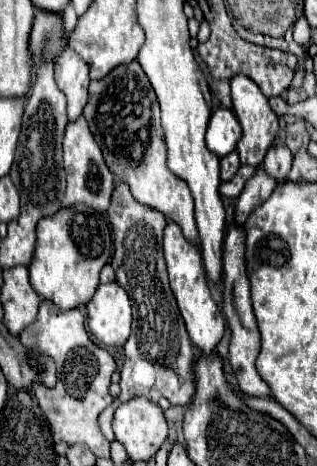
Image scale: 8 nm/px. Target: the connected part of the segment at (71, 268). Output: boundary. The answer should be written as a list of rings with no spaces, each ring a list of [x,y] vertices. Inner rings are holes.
[[[90,206],[62,208],[36,226],[36,252],[28,266],[32,288],[62,310],[84,306],[98,288],[100,270],[112,256],[112,236],[106,216]]]

